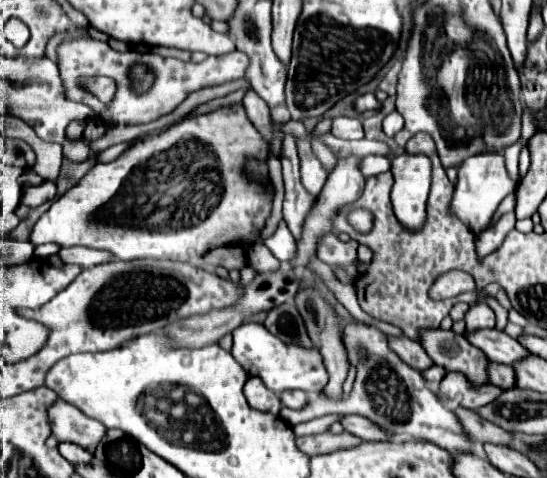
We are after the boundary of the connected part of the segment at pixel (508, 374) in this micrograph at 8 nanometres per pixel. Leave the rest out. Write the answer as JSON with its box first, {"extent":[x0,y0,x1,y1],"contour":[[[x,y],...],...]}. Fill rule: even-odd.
{"extent":[488,363,516,389],"contour":[[[490,363],[488,365],[488,375],[490,375],[490,383],[496,385],[496,387],[500,387],[500,389],[512,389],[512,387],[516,387],[516,373],[508,365]]]}

